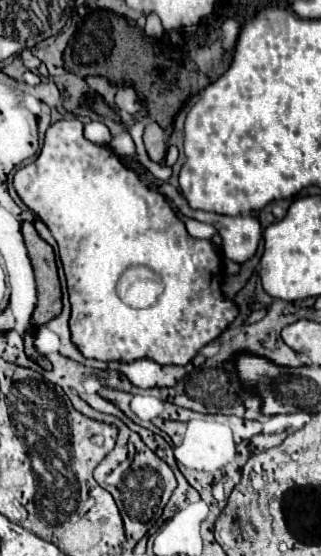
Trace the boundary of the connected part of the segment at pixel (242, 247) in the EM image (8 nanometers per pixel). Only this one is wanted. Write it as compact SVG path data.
M195 213L199 221L211 223L217 227L219 235L223 237L223 253L225 257L243 263L255 255L259 239L261 239L261 225L255 217L221 217L217 213Z

